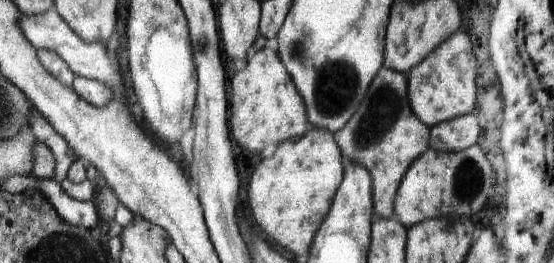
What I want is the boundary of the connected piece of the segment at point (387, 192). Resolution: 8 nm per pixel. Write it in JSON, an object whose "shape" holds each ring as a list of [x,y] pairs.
{"shape":[[[383,66],[350,122],[333,134],[344,160],[363,166],[370,173],[373,214],[378,219],[396,219],[394,203],[401,180],[409,166],[429,149],[430,127],[413,113],[407,86],[406,74]]]}

